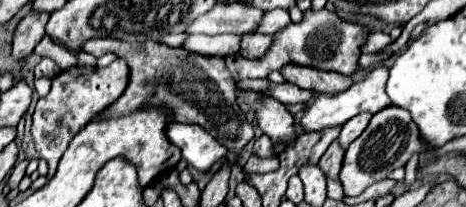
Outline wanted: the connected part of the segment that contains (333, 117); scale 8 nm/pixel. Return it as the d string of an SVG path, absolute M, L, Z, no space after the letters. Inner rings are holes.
M383 63L375 65L361 81L353 83L349 89L345 89L345 93L337 93L333 97L317 97L315 101L311 101L307 105L307 111L301 119L301 125L305 127L305 131L317 131L317 129L325 129L325 127L333 127L333 125L343 125L345 121L349 121L351 117L369 111L369 113L377 113L385 107L391 105L387 93L385 93L385 81L389 75L389 67L385 67Z

